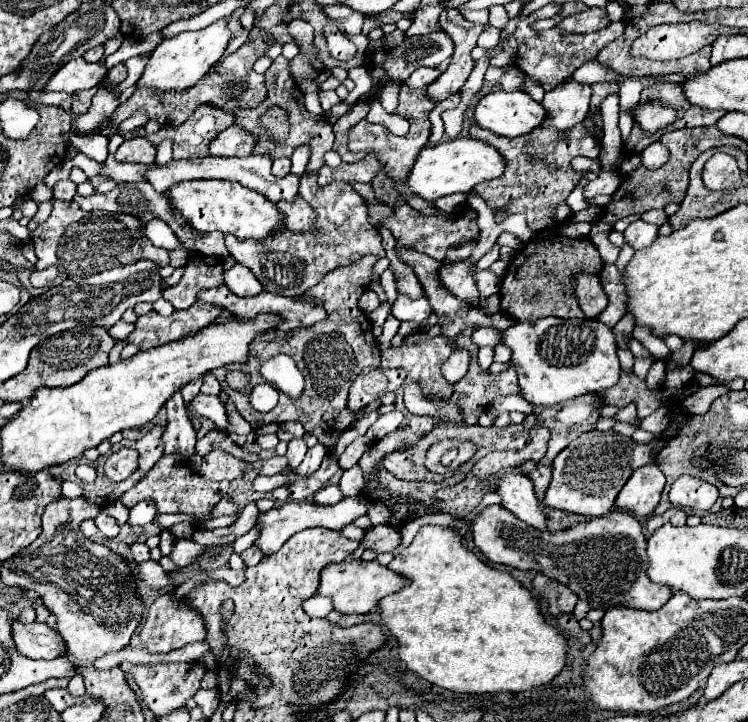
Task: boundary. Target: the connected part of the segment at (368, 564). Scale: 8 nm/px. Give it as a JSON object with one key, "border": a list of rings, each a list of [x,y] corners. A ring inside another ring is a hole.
{"border":[[[342,561],[342,563],[330,563],[320,573],[320,585],[316,595],[326,595],[332,599],[332,605],[338,613],[368,613],[376,607],[376,603],[390,595],[400,591],[406,585],[406,579],[398,573],[392,573],[388,567],[378,565],[376,561]]]}

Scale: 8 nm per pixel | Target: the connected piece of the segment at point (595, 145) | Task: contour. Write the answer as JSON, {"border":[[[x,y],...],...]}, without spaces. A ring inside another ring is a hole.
{"border":[[[582,123],[576,125],[572,133],[568,133],[568,141],[552,141],[552,133],[540,127],[520,137],[500,137],[492,131],[484,131],[474,125],[470,127],[468,135],[496,147],[496,151],[506,161],[506,169],[500,179],[480,183],[476,185],[476,191],[482,195],[490,209],[508,209],[508,213],[524,213],[532,231],[542,231],[544,227],[560,225],[570,217],[566,197],[580,179],[580,173],[570,167],[570,159],[576,155],[594,159],[600,153],[600,141],[596,141],[596,137],[588,137],[588,133],[584,133]]]}

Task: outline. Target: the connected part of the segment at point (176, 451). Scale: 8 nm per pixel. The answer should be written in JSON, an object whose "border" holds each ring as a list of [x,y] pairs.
{"border":[[[176,391],[176,395],[166,401],[166,411],[168,411],[168,425],[162,435],[164,457],[172,455],[176,459],[176,463],[182,463],[190,455],[194,455],[196,429],[192,427],[192,421],[188,417],[180,391]]]}

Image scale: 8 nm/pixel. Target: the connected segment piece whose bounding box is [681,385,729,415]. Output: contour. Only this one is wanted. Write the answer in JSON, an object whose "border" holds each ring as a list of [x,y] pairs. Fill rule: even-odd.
{"border":[[[724,385],[701,387],[697,392],[682,401],[683,411],[690,415],[703,415],[708,411],[716,398],[724,395],[728,391],[729,389]]]}

